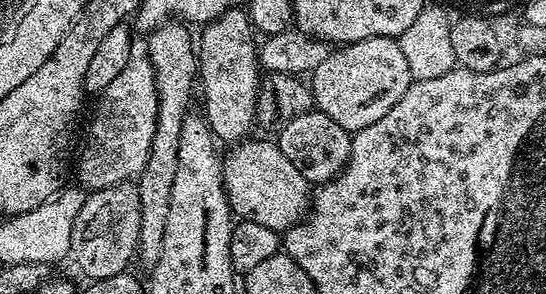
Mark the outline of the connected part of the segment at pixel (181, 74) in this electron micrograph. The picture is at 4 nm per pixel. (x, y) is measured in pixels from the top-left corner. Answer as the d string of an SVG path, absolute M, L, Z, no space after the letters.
M168 21L160 27L154 27L146 36L147 51L145 57L153 65L153 73L157 81L157 129L153 133L153 145L149 149L149 157L145 161L145 169L140 173L137 184L141 201L141 227L138 262L144 263L147 269L155 267L161 257L161 245L165 245L165 224L169 221L169 197L173 197L173 181L177 178L177 151L181 149L181 125L188 115L191 105L191 90L196 90L199 74L199 56L197 43L193 38L192 28L182 21Z

